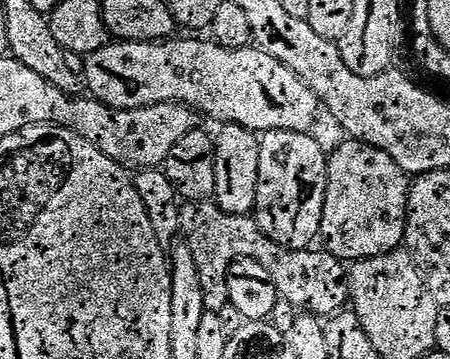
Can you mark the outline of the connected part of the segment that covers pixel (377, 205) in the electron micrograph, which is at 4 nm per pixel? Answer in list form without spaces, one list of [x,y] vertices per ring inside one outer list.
[[[347,139],[335,152],[329,153],[326,165],[326,197],[320,233],[321,243],[326,243],[323,244],[325,251],[343,262],[367,260],[395,251],[406,238],[406,203],[410,200],[410,186],[408,173],[396,166],[384,150]]]

